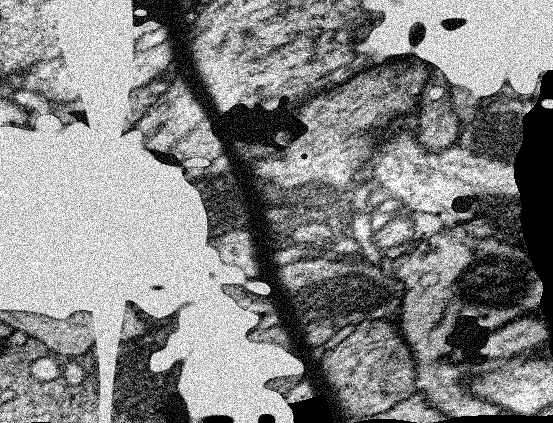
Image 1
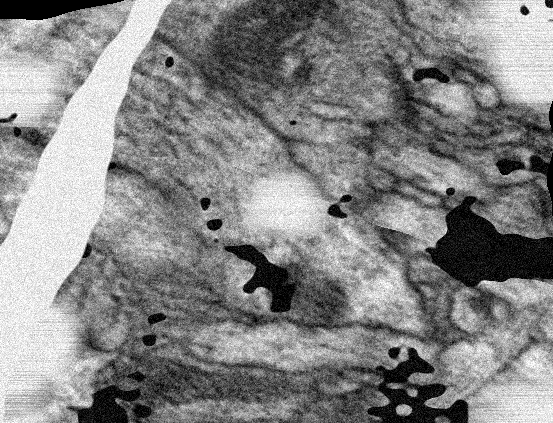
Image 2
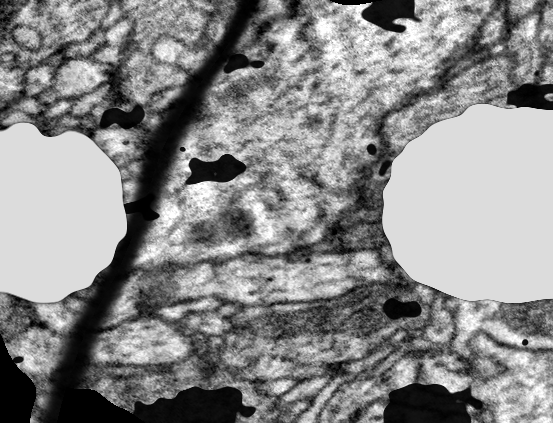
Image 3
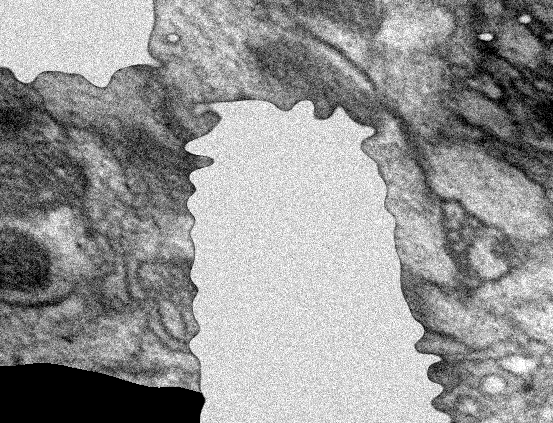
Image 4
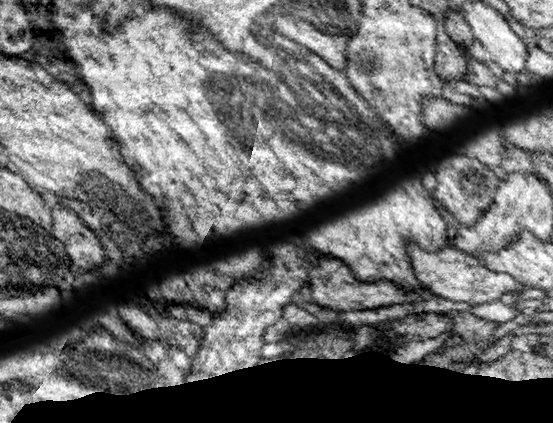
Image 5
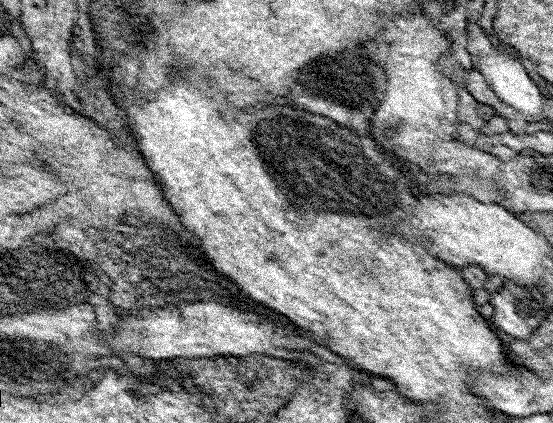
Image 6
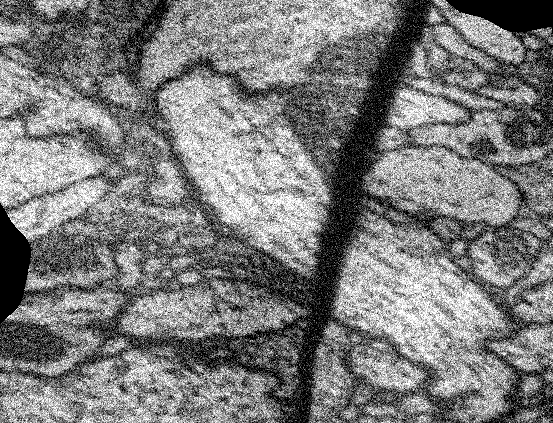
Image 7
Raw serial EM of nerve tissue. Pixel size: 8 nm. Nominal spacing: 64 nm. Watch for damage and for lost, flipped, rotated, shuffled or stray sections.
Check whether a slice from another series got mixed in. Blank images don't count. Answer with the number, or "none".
none

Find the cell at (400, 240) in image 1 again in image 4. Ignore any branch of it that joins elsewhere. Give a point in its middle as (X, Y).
(107, 180)

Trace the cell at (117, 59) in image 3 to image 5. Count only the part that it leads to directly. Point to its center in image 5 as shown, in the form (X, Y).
(458, 29)

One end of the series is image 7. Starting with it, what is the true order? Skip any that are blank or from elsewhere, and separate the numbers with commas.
7, 6, 5, 4, 3, 2, 1

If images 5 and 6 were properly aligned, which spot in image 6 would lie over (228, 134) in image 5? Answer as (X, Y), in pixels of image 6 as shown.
(272, 172)

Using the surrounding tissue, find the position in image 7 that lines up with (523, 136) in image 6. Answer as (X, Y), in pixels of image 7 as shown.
(508, 90)

